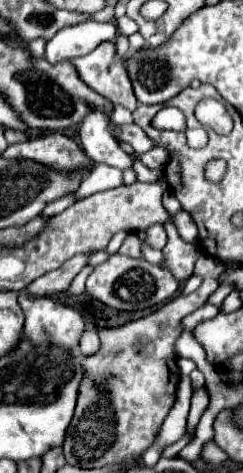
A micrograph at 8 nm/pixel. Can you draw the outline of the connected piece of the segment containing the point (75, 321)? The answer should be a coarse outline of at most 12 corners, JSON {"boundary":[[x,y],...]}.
{"boundary":[[18,293],[24,335],[72,349],[84,319],[52,297]]}

